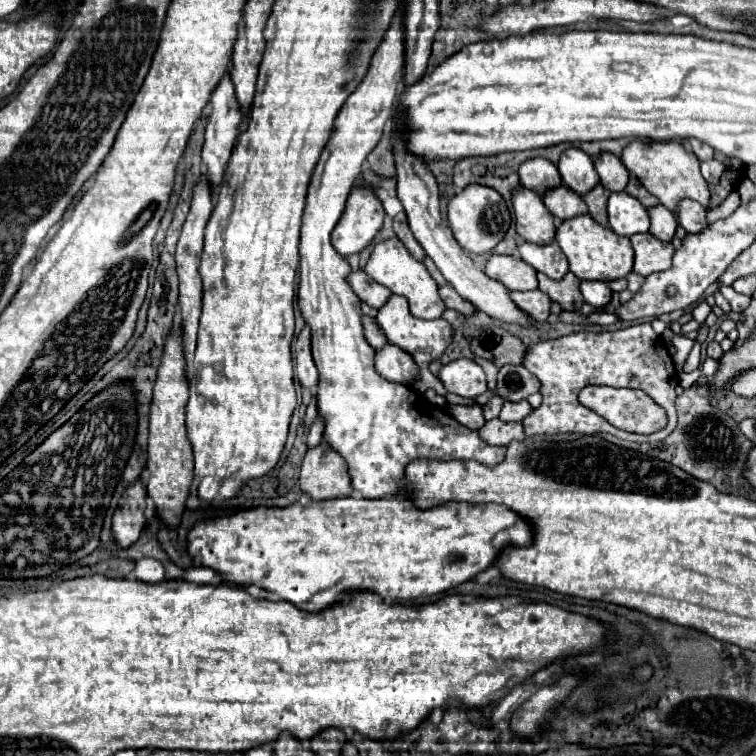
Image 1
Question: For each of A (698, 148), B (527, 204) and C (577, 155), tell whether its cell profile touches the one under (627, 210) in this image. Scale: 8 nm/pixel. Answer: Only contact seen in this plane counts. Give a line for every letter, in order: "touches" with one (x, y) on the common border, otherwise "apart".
A: apart
B: apart
C: apart

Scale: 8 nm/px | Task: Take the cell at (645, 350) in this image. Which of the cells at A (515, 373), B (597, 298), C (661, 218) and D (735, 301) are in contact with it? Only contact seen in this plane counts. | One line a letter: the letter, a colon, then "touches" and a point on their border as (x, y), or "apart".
A: touches (533, 375)
B: apart
C: apart
D: apart

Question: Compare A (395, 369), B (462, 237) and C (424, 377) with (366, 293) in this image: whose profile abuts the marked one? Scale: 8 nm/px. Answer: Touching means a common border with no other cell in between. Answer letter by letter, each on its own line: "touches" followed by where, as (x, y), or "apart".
A: apart
B: apart
C: touches (386, 301)

